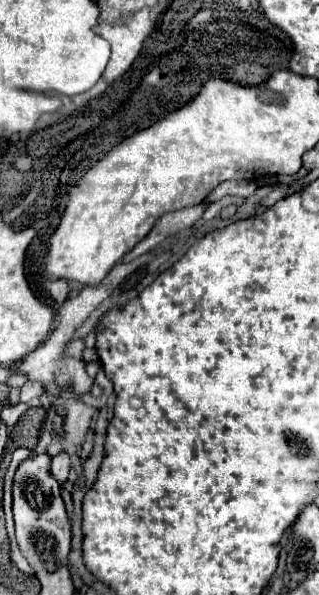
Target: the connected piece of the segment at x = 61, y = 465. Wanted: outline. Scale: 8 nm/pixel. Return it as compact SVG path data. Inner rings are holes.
M59 453L59 455L53 457L51 473L53 473L53 477L59 481L59 485L65 487L67 477L69 477L69 457L67 457L67 453Z

